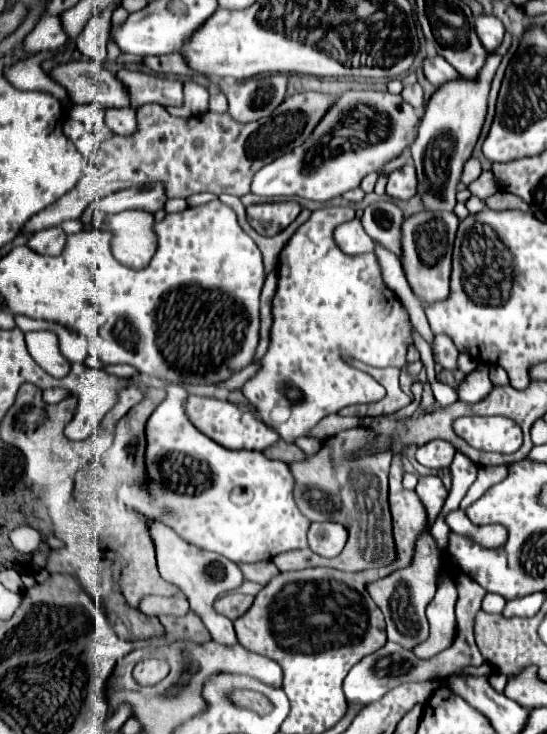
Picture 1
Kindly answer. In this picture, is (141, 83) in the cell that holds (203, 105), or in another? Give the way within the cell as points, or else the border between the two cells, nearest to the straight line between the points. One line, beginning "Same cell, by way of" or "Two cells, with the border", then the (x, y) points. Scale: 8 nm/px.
Two cells, with the border (167, 108), (176, 107), (184, 102), (184, 94), (182, 91), (183, 80)

